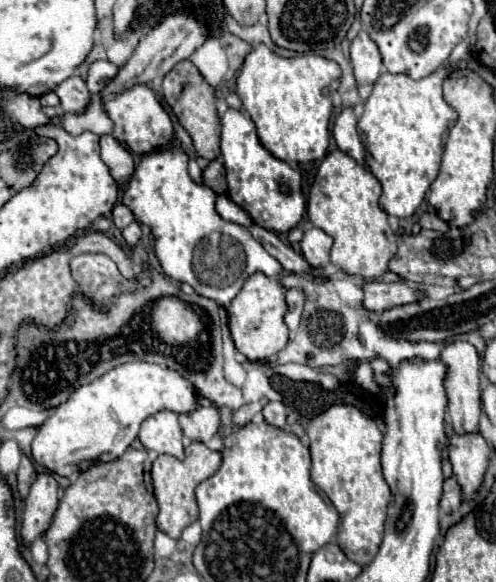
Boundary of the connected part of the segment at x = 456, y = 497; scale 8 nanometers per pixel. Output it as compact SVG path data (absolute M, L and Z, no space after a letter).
M446 479L444 481L444 493L442 493L442 501L440 501L440 507L444 513L452 513L460 507L462 503L462 493L460 493L460 485L452 479Z

